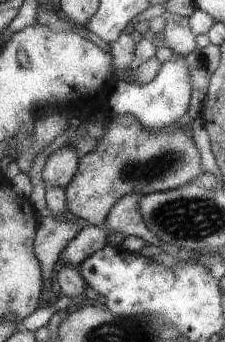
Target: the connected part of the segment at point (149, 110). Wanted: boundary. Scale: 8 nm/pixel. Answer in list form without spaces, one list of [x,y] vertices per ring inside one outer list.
[[[175,54],[173,59],[160,64],[155,77],[143,86],[116,80],[109,93],[107,105],[121,114],[132,113],[140,126],[146,130],[160,130],[186,119],[185,113],[191,90],[185,58],[181,54]]]

